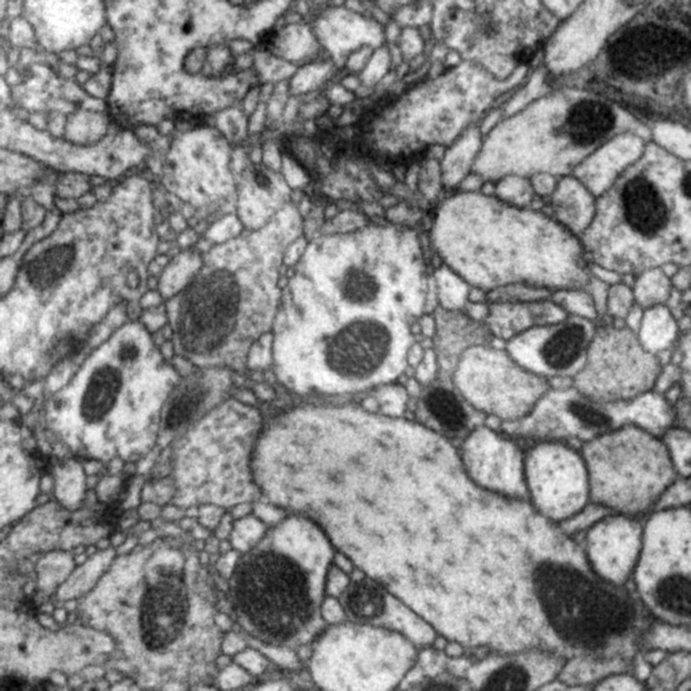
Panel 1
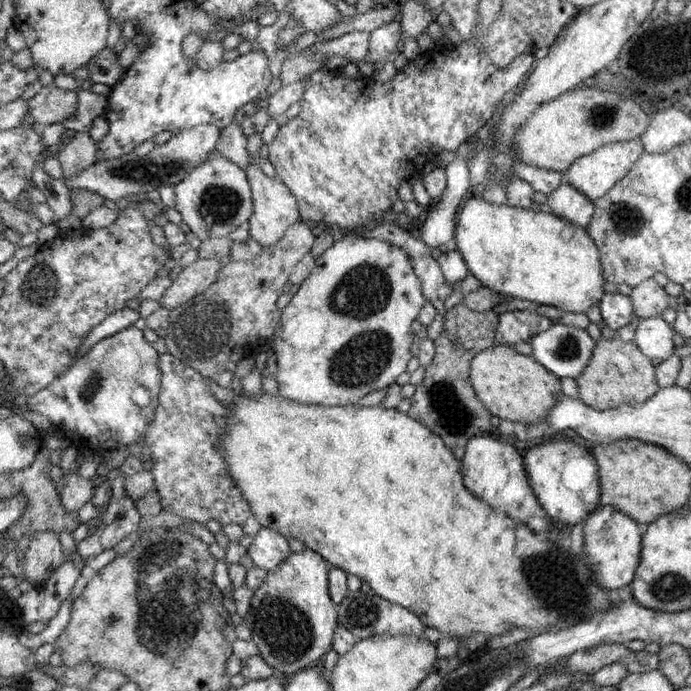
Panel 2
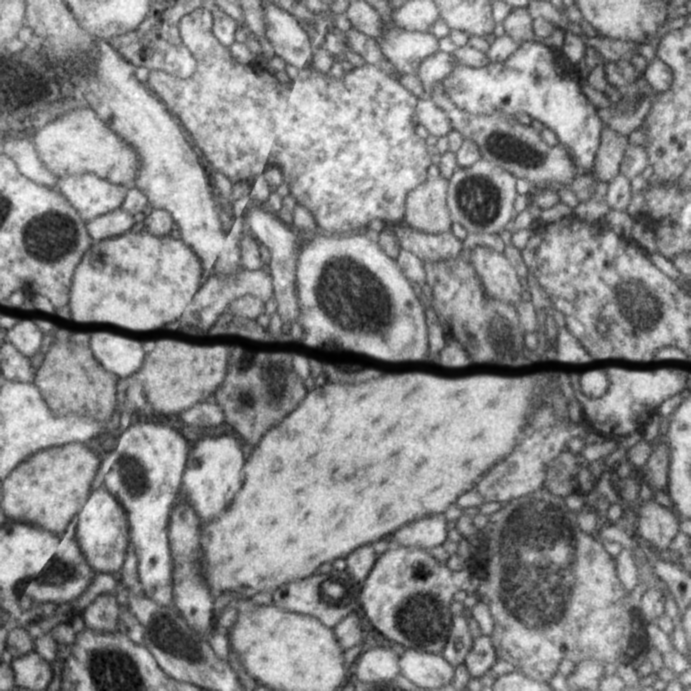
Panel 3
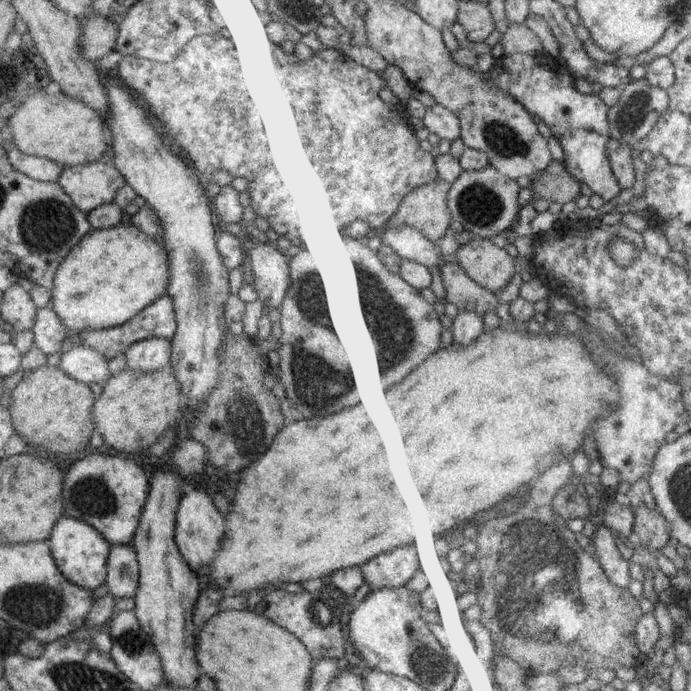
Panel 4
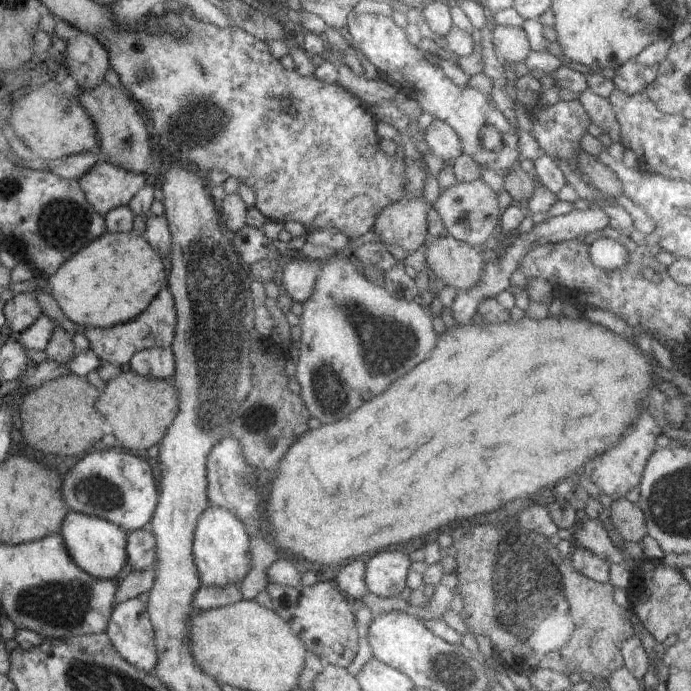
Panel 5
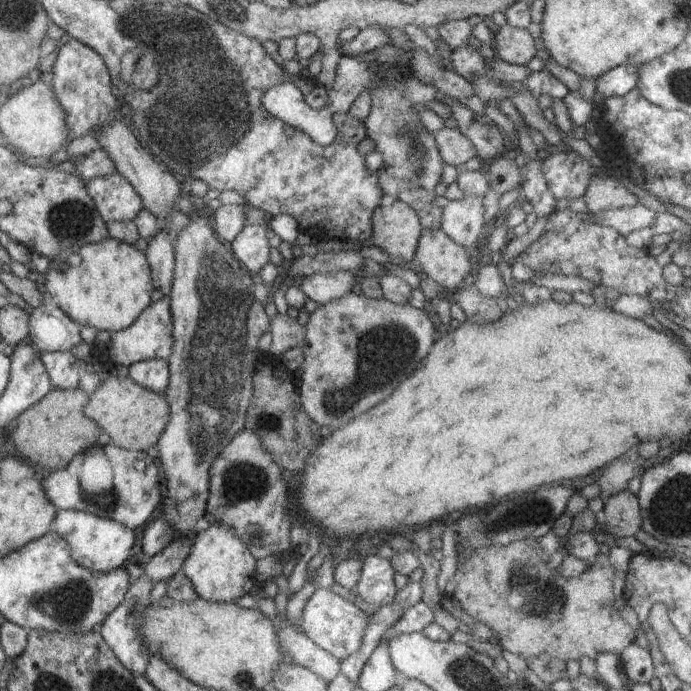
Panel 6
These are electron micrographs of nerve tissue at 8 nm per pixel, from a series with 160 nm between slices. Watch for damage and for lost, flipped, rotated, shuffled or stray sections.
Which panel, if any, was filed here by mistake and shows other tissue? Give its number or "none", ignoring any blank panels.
none

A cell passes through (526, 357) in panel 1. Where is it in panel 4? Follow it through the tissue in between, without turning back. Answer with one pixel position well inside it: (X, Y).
(89, 367)

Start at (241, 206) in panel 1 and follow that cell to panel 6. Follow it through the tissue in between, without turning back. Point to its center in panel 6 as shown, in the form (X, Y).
(396, 230)

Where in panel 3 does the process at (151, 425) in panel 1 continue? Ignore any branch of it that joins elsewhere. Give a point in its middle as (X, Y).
(639, 378)

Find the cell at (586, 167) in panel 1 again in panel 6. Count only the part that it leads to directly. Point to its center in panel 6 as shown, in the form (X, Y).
(118, 202)

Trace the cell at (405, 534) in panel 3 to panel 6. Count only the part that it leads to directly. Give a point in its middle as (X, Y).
(377, 587)

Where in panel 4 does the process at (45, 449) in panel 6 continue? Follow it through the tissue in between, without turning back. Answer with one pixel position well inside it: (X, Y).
(50, 410)

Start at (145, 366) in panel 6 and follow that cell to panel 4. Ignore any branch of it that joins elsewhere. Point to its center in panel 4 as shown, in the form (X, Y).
(152, 354)

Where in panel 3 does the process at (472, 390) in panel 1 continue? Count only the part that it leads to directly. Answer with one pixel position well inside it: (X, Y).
(185, 366)

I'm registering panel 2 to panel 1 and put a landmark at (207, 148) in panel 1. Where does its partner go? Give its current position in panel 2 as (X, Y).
(206, 158)

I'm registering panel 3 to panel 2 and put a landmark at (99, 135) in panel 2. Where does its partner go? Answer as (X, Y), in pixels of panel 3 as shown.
(593, 114)

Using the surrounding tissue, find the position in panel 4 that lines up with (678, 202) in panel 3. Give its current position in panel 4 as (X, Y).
(690, 197)

